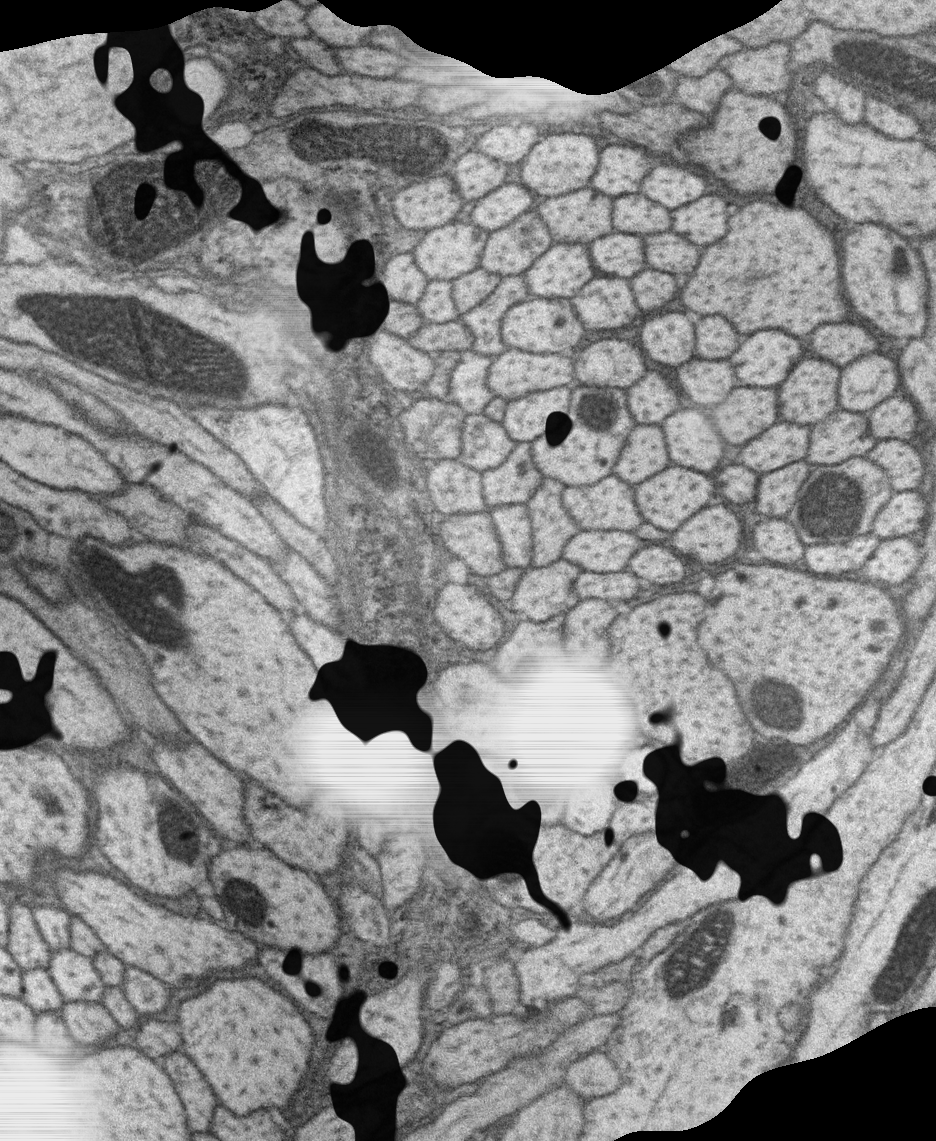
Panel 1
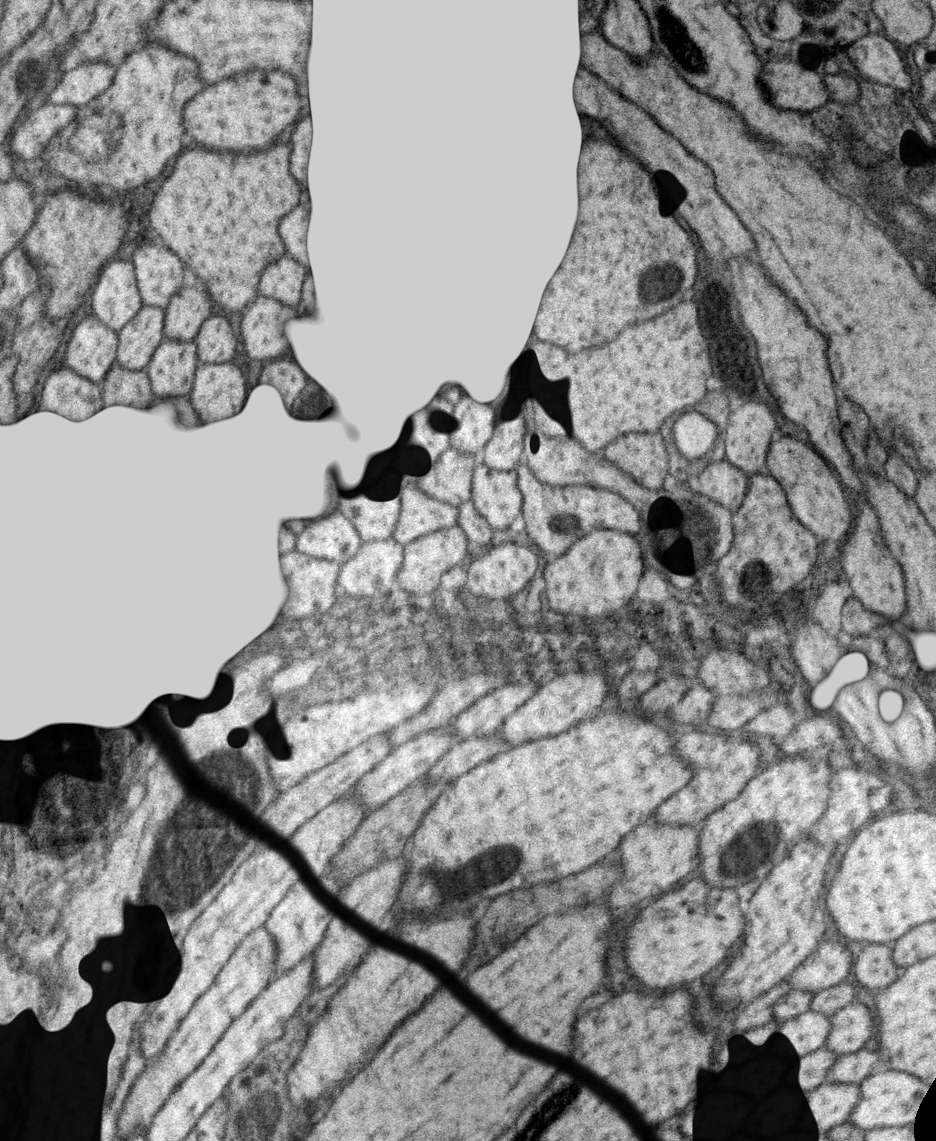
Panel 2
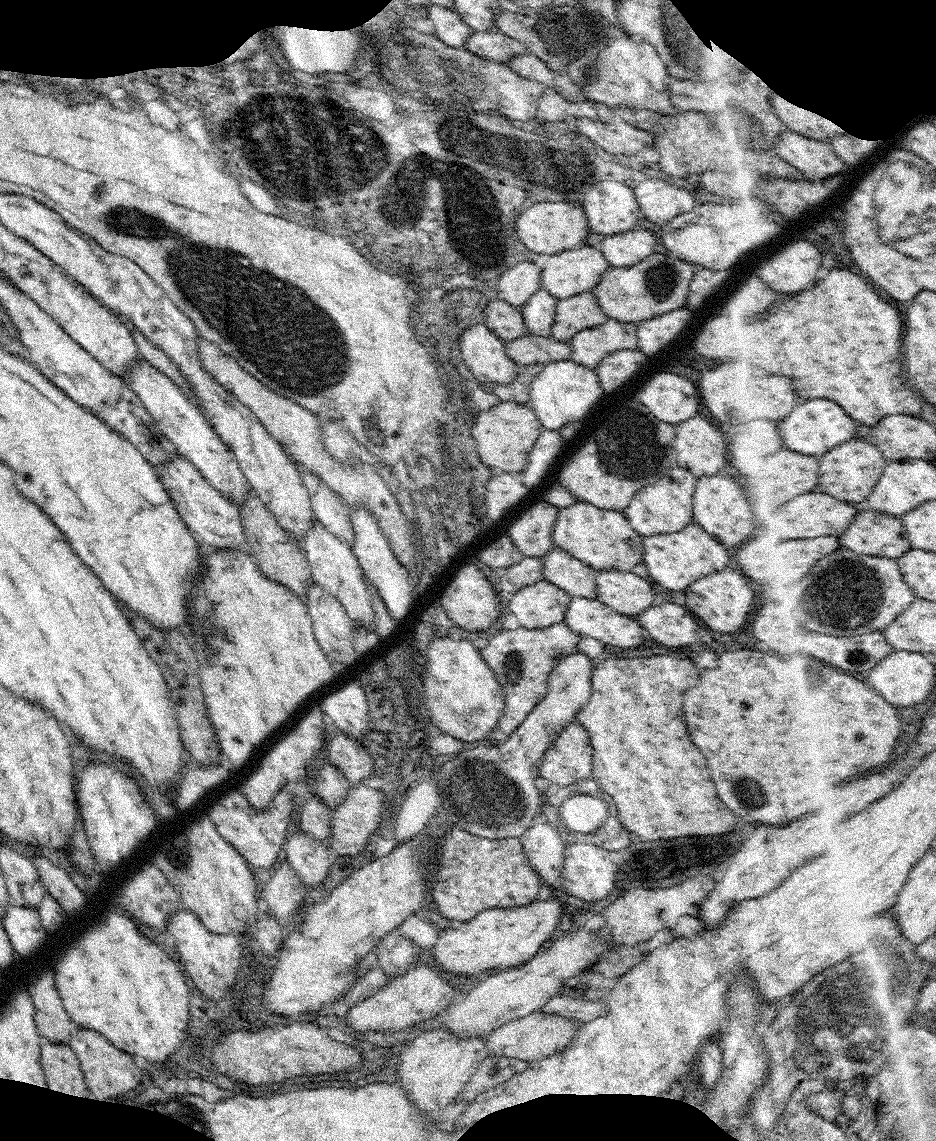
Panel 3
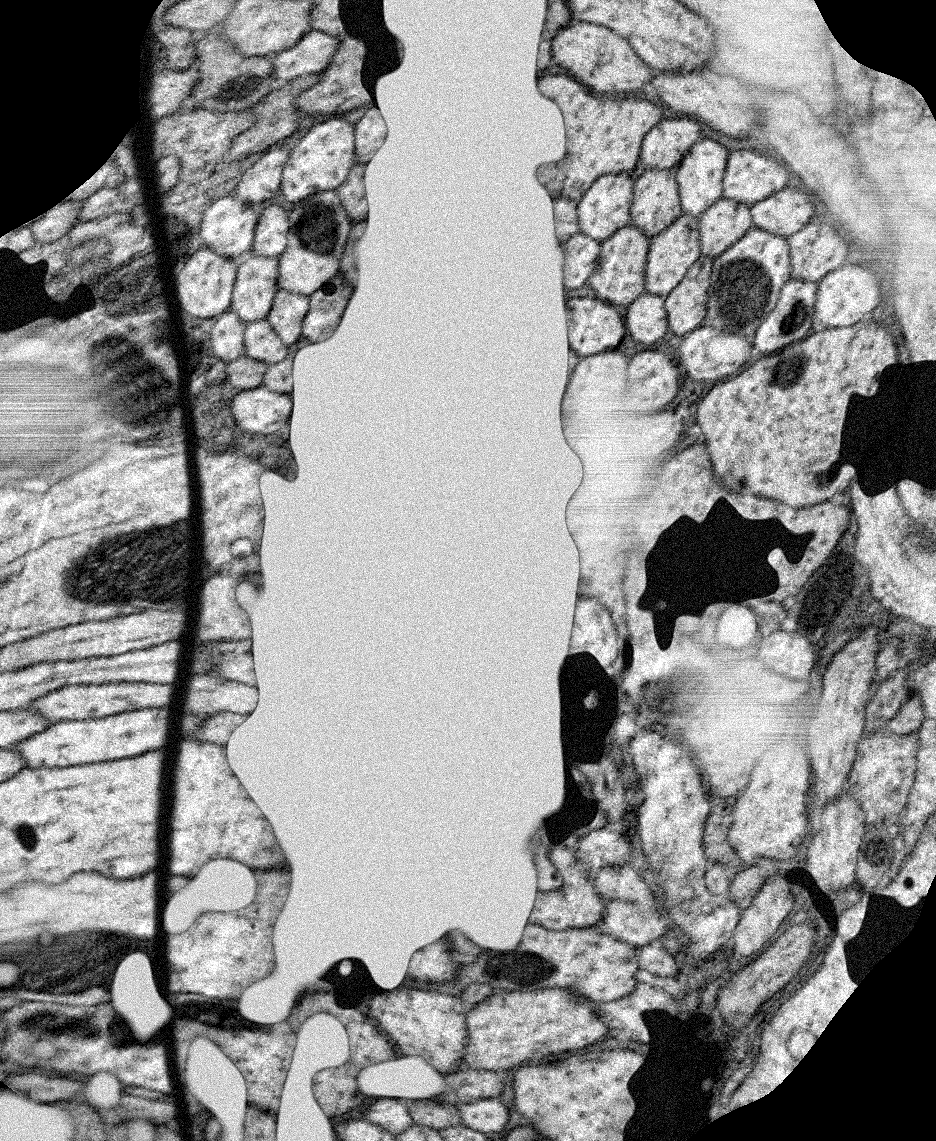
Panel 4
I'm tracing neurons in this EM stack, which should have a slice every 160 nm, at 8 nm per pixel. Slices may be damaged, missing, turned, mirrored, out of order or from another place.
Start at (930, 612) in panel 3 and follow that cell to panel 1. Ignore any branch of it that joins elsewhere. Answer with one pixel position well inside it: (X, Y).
(905, 512)

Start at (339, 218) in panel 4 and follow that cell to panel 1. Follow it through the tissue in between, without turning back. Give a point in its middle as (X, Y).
(509, 251)

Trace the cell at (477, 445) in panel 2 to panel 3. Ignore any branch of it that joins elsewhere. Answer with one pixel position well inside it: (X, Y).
(626, 592)

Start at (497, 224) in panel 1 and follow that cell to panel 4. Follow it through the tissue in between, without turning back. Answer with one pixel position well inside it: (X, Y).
(271, 236)

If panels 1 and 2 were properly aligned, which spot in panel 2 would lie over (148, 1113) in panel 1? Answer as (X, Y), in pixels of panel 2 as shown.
(931, 998)

